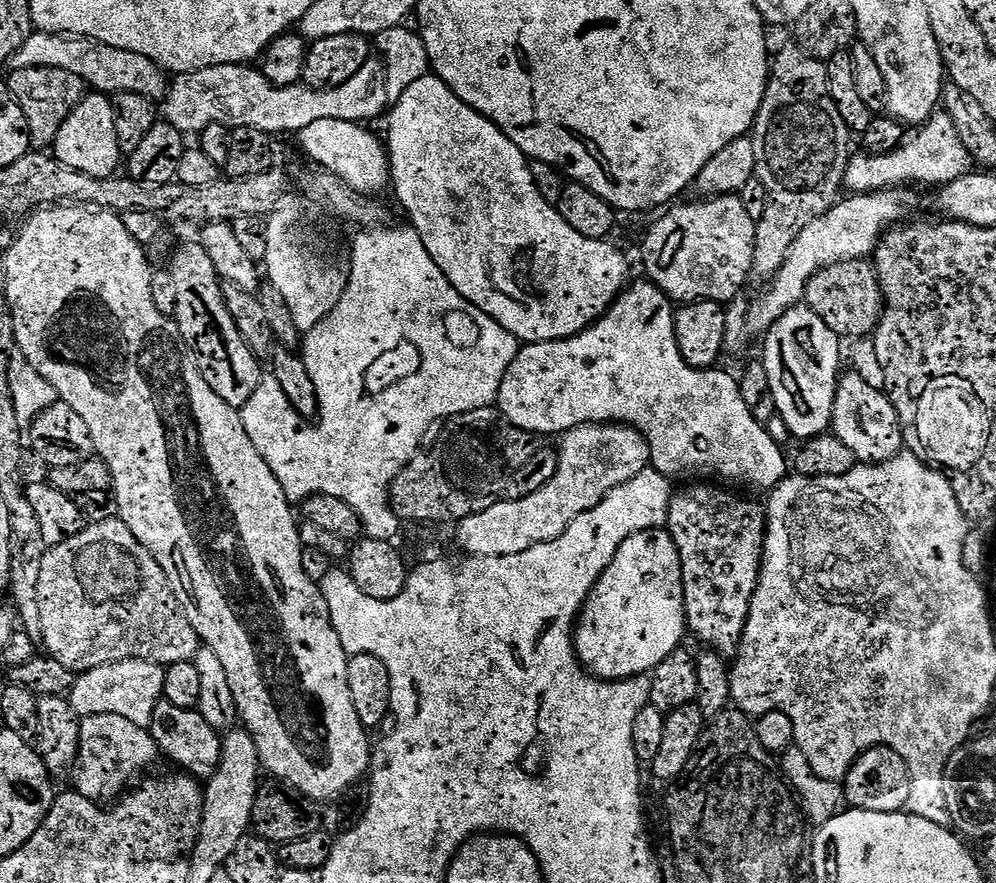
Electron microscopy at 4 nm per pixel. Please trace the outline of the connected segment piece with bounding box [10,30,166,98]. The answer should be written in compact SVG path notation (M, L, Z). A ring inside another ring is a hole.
M33 31L24 39L19 50L12 55L10 64L13 69L57 68L58 70L70 70L70 74L78 74L78 78L82 78L89 89L95 90L100 94L130 92L151 98L160 98L166 92L166 80L164 84L164 76L166 77L165 69L154 63L150 58L146 58L142 54L134 54L130 50L118 50L114 46L97 44L96 41L88 40L85 36L75 36L65 32Z

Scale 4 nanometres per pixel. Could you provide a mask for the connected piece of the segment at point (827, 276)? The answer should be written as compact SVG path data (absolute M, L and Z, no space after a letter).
M867 259L840 261L822 269L809 280L806 304L837 336L871 337L884 315L884 291L880 288L880 276Z

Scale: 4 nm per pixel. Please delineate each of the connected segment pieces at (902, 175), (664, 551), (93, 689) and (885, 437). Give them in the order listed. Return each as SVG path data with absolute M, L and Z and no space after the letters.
M943 110L937 111L925 124L905 131L903 139L895 148L888 151L863 151L857 151L849 160L844 175L843 187L852 194L883 192L893 186L916 186L912 184L940 186L969 175L974 168L974 153L969 148L966 136L959 132L959 126Z
M667 527L651 528L650 530L642 530L641 532L630 534L630 538L626 538L626 542L622 542L622 546L614 554L610 566L600 575L596 584L593 585L588 599L583 601L583 607L576 621L574 643L580 663L584 665L585 669L590 670L591 675L602 680L628 680L632 676L642 676L656 669L670 653L677 651L683 645L680 643L683 642L687 632L688 619L686 618L686 610L684 609L684 571L682 570L682 562L680 561L680 551L674 542L674 538L668 533Z
M123 660L98 666L75 677L70 699L77 717L94 714L118 714L130 718L136 726L148 728L154 718L154 710L164 699L165 669L153 660Z
M860 370L845 371L840 377L836 387L830 432L842 442L846 442L850 450L854 450L857 461L869 464L881 464L899 456L905 447L906 428L900 422L896 407L892 405L892 397L887 391L871 384Z

